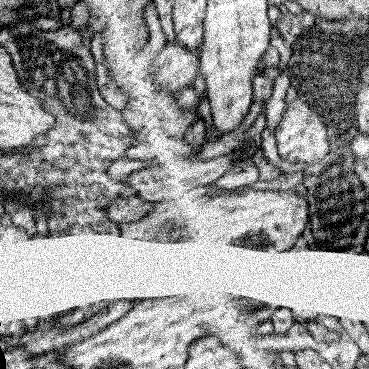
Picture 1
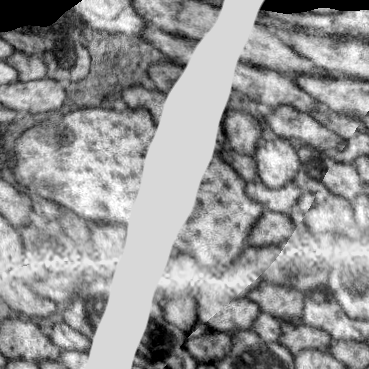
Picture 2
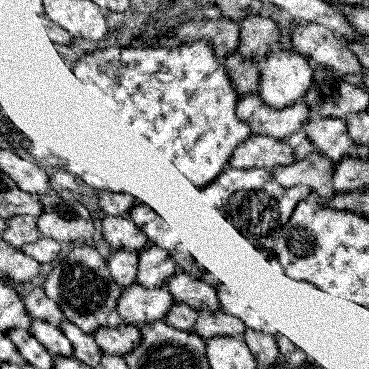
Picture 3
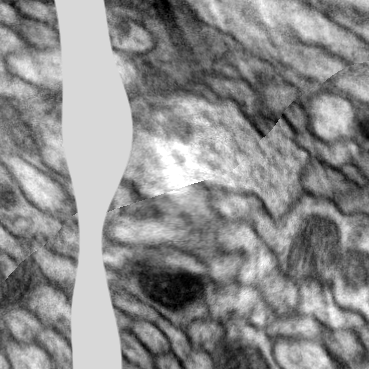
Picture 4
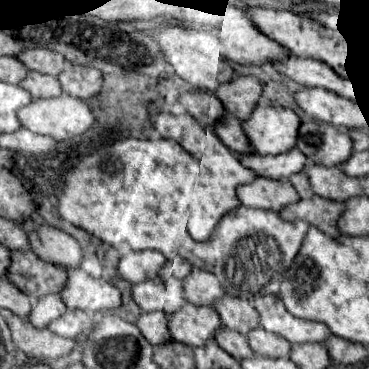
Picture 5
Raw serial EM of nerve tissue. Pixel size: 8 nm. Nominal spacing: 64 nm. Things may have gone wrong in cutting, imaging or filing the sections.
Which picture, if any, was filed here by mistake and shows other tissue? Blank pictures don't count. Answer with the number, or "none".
1

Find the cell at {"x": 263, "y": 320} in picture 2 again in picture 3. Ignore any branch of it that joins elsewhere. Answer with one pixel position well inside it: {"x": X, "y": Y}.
{"x": 183, "y": 317}

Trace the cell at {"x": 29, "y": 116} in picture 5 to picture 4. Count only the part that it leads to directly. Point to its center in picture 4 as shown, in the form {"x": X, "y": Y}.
{"x": 54, "y": 68}

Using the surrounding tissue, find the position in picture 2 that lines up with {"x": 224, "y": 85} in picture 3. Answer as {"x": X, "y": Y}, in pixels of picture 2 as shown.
{"x": 233, "y": 178}

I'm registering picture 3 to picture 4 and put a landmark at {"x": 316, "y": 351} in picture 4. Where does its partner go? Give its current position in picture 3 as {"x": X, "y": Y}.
{"x": 244, "y": 355}

